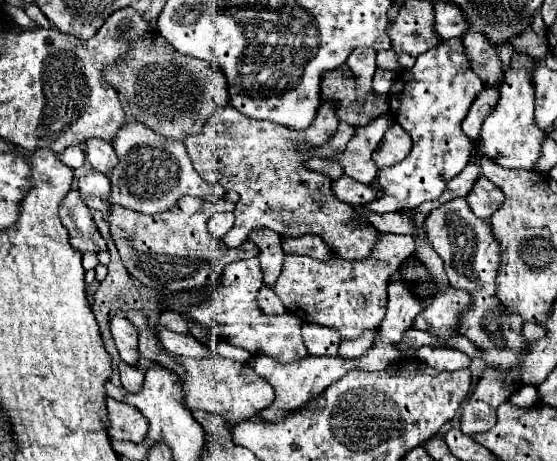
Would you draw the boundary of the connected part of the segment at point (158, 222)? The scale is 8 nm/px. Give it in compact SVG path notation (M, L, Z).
M184 196L180 198L172 210L158 212L154 216L124 208L112 206L108 214L110 234L120 252L122 264L140 284L148 288L166 288L166 290L192 290L196 286L214 286L222 278L222 270L226 264L242 258L258 256L250 250L228 248L220 238L208 232L208 220L214 212L232 210L232 202L218 200L216 204L200 202L200 198Z

